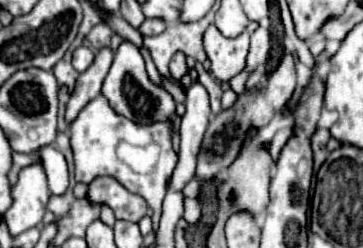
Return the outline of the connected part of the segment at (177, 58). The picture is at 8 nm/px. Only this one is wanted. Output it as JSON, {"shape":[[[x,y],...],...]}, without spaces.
{"shape":[[[176,53],[174,57],[172,57],[172,61],[170,61],[170,75],[174,77],[174,79],[182,79],[182,75],[188,71],[188,67],[186,67],[186,57],[184,57],[184,53]]]}

